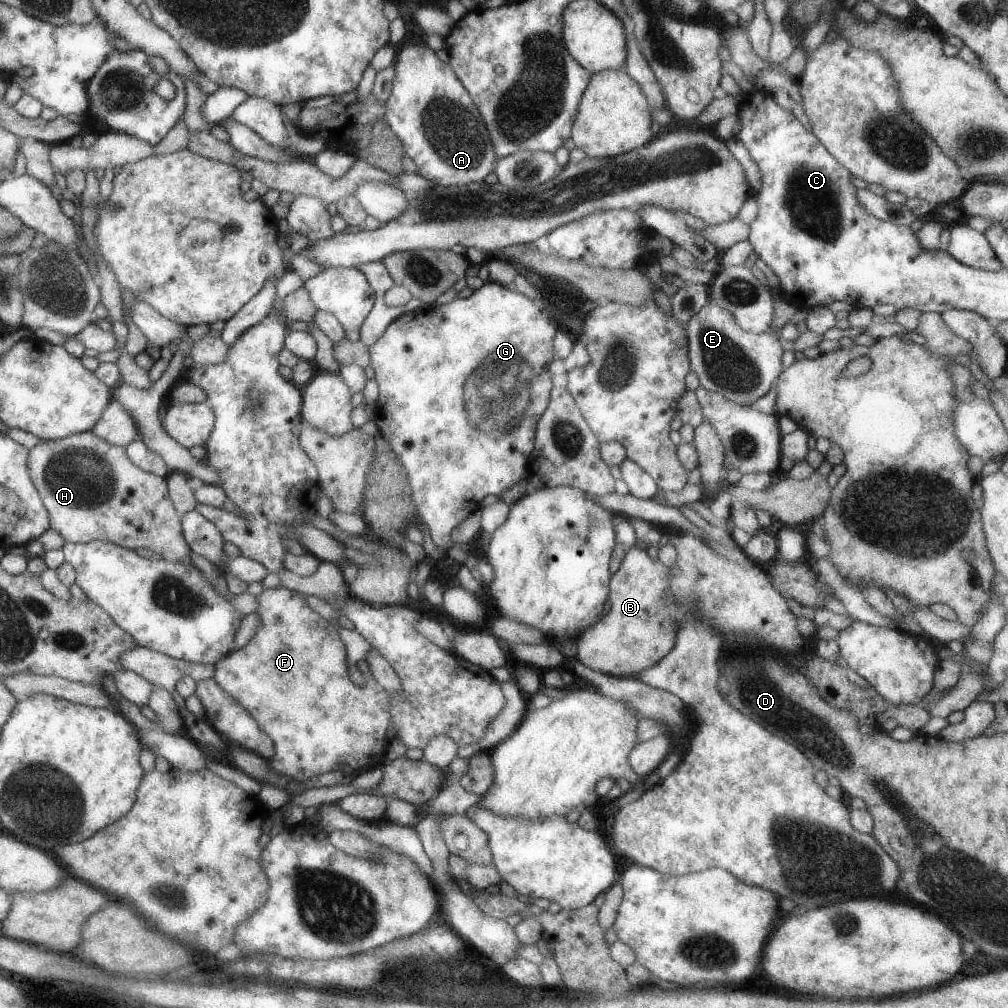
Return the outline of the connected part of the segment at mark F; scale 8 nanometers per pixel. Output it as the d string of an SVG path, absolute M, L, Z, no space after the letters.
M285 587L278 589L263 589L261 594L256 596L258 608L254 612L260 622L257 632L245 643L245 646L231 651L225 658L217 662L214 675L212 679L220 686L221 690L225 692L224 701L237 702L253 717L253 720L259 725L262 731L273 741L274 755L268 761L269 768L273 772L287 775L296 781L304 781L317 774L333 774L335 770L339 770L341 774L352 778L359 770L364 770L370 767L380 766L384 760L387 745L387 738L385 737L385 730L392 726L391 715L388 709L388 692L373 678L370 668L365 662L357 662L356 666L365 678L365 685L363 687L355 686L349 680L347 675L347 657L345 657L345 647L339 635L337 634L335 626L329 624L318 613L307 606L305 598L302 594L287 590Z

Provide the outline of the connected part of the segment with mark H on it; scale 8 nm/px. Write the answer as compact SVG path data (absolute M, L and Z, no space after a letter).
M85 431L52 441L40 440L28 450L26 465L31 482L48 512L50 528L56 530L65 543L109 541L131 550L149 548L156 557L171 562L191 563L190 548L180 527L181 516L169 498L165 478L135 466L125 454L124 447L109 444L91 431Z

